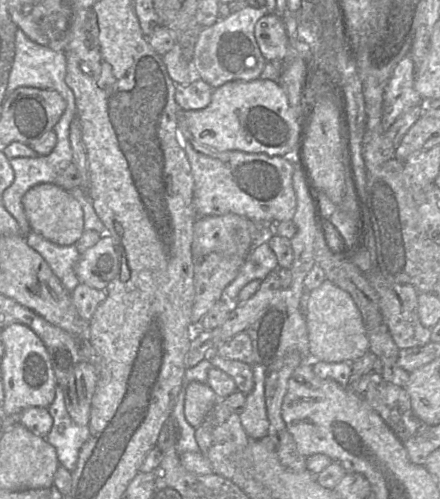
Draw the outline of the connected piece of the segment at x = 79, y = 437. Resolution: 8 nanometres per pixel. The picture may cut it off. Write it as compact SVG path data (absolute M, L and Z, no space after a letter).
M56 387L55 398L47 409L53 425L45 439L56 449L59 464L72 473L76 469L80 449L89 438L89 426L80 426L72 421L61 387Z

